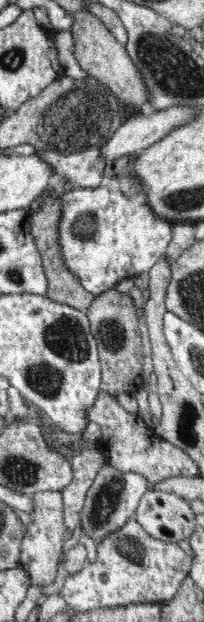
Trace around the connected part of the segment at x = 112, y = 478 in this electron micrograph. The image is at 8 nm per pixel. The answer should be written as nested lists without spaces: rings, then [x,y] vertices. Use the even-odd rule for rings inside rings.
[[[108,463],[102,464],[79,514],[80,526],[88,539],[92,539],[96,545],[108,533],[118,532],[131,518],[135,518],[135,509],[140,503],[140,497],[147,492],[148,485],[141,473],[122,473]]]

